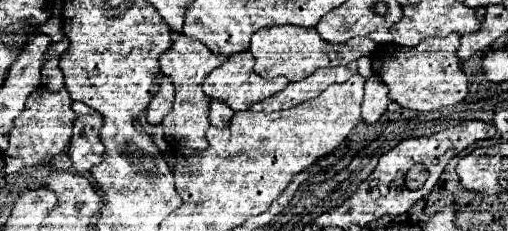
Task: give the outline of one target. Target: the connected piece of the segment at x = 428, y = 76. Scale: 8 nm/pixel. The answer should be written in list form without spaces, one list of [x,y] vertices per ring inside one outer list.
[[[461,35],[433,37],[423,39],[417,47],[401,47],[401,45],[379,45],[373,51],[371,63],[373,73],[389,87],[389,99],[397,101],[401,107],[415,111],[435,111],[447,105],[455,105],[463,101],[467,95],[467,73],[461,67],[461,59],[457,59]]]

